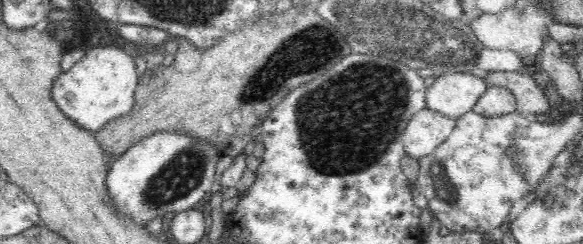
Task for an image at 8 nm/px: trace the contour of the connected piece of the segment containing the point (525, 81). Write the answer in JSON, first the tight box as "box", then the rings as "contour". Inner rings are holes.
{"box":[483,71,550,117],"contour":[[[493,71],[488,72],[483,80],[488,87],[504,87],[510,90],[516,96],[518,113],[544,117],[546,111],[550,110],[548,97],[536,84],[530,72]]]}

